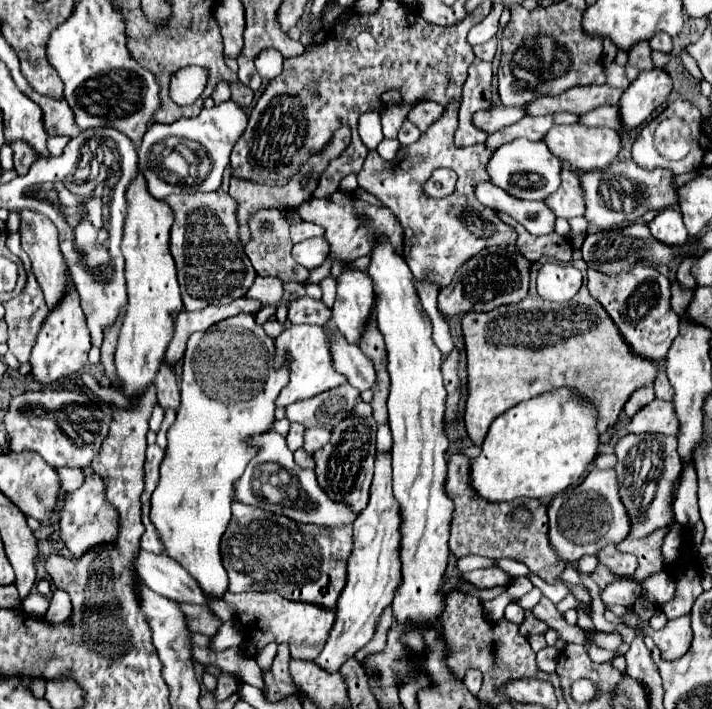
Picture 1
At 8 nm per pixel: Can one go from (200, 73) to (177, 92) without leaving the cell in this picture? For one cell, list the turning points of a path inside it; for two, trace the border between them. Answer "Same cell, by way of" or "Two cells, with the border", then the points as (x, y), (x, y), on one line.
Same cell, by way of (188, 85)

